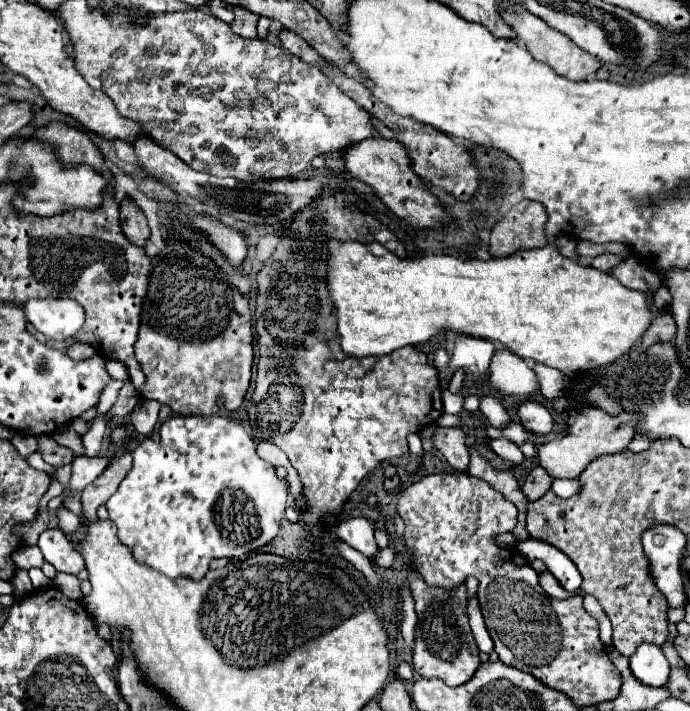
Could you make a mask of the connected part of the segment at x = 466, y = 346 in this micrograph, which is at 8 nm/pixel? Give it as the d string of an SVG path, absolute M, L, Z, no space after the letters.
M457 334L449 364L453 364L455 370L465 368L469 374L473 374L475 380L479 380L479 376L483 376L489 368L493 350L495 346L489 340L481 340L481 338L467 336L467 334Z

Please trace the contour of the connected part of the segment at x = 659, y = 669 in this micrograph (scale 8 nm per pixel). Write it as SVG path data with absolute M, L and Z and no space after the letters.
M641 644L637 652L629 658L631 672L637 680L647 686L665 686L669 682L669 662L665 658L663 646L657 644Z

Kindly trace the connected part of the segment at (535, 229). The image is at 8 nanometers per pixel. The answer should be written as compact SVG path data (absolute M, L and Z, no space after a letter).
M521 200L503 216L499 224L491 228L491 258L511 256L525 248L543 248L547 244L545 224L545 206L541 202Z

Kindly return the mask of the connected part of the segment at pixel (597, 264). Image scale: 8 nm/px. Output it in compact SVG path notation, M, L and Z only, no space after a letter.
M605 252L605 254L599 254L597 258L593 258L591 260L591 266L597 268L597 270L603 270L603 272L609 272L617 262L619 262L619 256Z

